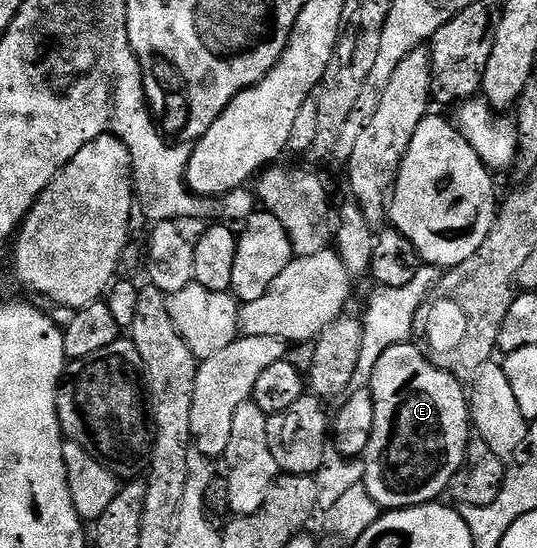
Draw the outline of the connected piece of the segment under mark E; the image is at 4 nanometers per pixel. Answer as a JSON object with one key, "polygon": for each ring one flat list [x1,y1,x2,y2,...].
{"polygon":[[407,342,390,346,381,355,380,360,375,366,374,373,371,376,369,390,374,399,376,406,376,422,372,426,372,438,368,442,364,453,365,463,365,479,364,483,368,490,368,494,378,503,382,510,397,510,399,508,415,508,421,504,433,504,439,499,438,496,443,491,449,489,450,483,454,481,454,476,466,463,466,448,472,439,472,421,470,418,470,401,468,392,463,381,457,380,451,372,445,372,443,368,438,367,433,359,421,347,420,349,414,345,414,342]]}

